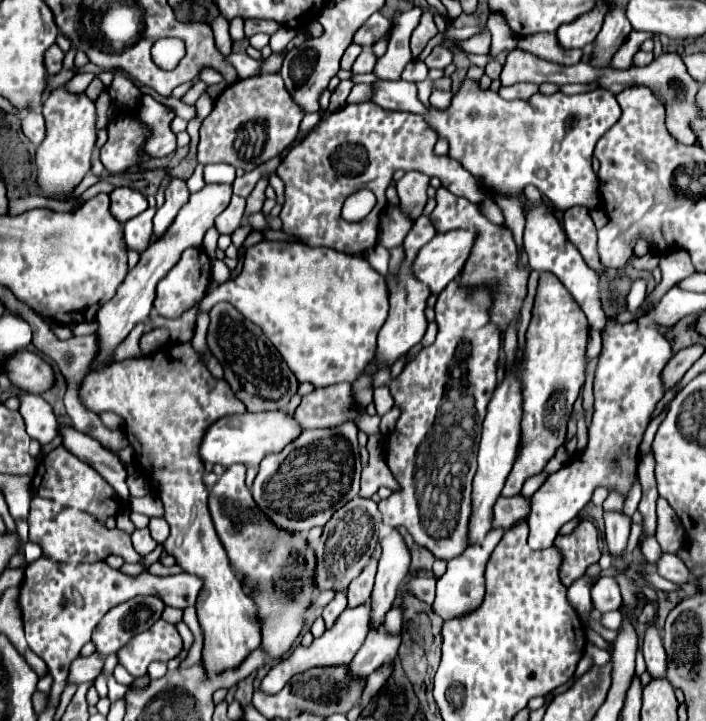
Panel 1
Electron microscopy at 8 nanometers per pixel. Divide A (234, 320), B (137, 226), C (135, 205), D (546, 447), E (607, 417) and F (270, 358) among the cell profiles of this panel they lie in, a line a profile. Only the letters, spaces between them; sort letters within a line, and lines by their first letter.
A F
B
C
D
E

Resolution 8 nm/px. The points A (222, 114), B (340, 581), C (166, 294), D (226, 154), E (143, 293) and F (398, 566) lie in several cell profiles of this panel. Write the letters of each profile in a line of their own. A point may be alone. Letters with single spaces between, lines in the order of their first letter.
A D
B
C
E
F

